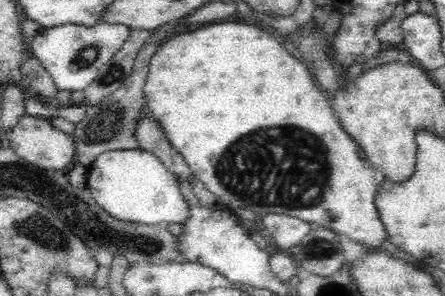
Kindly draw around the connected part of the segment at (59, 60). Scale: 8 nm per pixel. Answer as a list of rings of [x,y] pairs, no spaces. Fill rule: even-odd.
[[[101,21],[96,26],[68,23],[52,28],[40,28],[31,43],[32,52],[52,75],[58,90],[84,90],[102,65],[109,63],[122,50],[132,28],[120,23]]]

